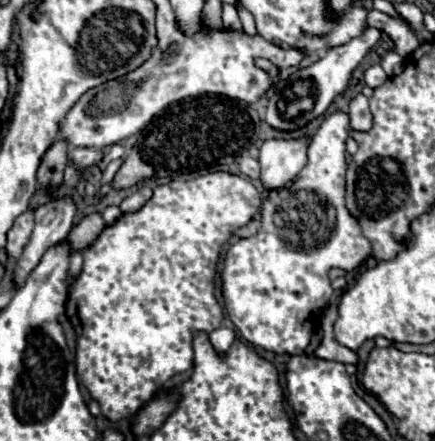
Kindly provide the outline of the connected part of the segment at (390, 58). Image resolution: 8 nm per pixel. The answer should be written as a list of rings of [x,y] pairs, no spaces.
[[[388,51],[384,57],[382,57],[382,69],[386,71],[388,77],[394,77],[394,75],[400,75],[404,71],[404,59],[394,53],[394,51]]]

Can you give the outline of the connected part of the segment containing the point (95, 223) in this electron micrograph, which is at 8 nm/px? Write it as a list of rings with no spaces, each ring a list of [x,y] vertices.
[[[88,215],[84,217],[78,225],[72,227],[70,235],[62,241],[62,243],[70,243],[70,251],[84,251],[86,247],[90,247],[90,243],[94,243],[94,239],[98,239],[98,235],[104,231],[106,223],[102,219],[102,215]]]

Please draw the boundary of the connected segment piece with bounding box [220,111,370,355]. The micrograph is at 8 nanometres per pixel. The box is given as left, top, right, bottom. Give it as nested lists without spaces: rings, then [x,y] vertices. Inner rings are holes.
[[[346,113],[328,115],[314,135],[308,147],[308,161],[302,173],[284,189],[272,191],[260,207],[262,227],[250,239],[240,239],[232,243],[226,251],[224,269],[222,269],[222,299],[224,309],[242,337],[266,351],[300,355],[310,343],[310,337],[320,321],[320,315],[332,297],[332,287],[328,281],[328,271],[332,267],[356,269],[368,255],[370,243],[362,235],[356,219],[348,213],[344,205],[344,173],[346,173],[346,139],[350,131],[350,121]]]

